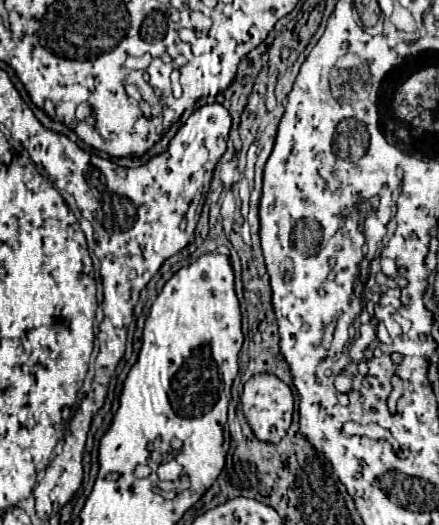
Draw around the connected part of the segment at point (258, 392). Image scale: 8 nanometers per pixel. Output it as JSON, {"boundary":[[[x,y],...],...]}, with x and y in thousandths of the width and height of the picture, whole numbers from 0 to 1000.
{"boundary":[[[613,710],[576,714],[558,730],[558,741],[554,741],[554,752],[549,752],[549,768],[554,768],[554,787],[558,787],[576,825],[585,829],[585,836],[636,844],[649,832],[654,817],[663,813],[672,760],[667,760],[667,749],[663,749],[658,733],[649,733],[636,718],[613,714]]]}

